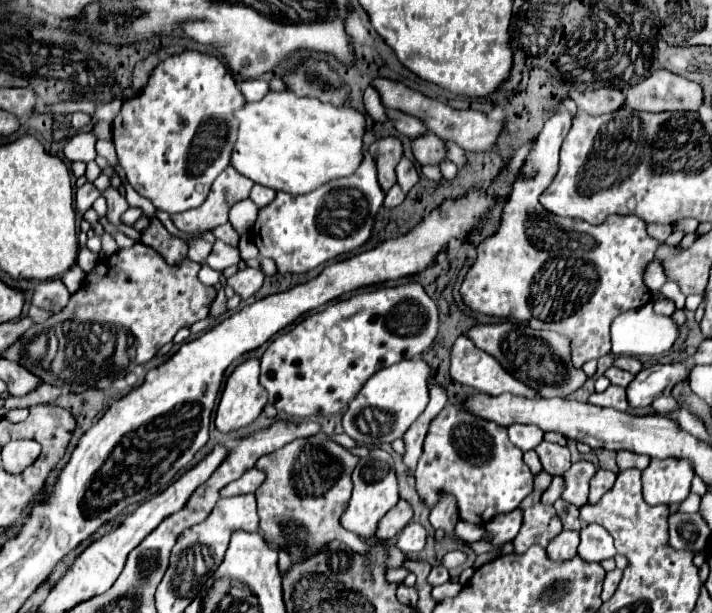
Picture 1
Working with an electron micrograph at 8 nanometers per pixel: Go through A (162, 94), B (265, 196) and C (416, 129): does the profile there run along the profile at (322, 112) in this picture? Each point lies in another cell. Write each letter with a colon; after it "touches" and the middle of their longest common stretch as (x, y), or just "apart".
A: touches (236, 131)
B: touches (266, 187)
C: apart

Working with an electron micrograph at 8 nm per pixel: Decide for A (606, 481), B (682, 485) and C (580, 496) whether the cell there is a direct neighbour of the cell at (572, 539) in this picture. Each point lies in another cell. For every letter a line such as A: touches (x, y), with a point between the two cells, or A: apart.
A: apart
B: apart
C: apart

